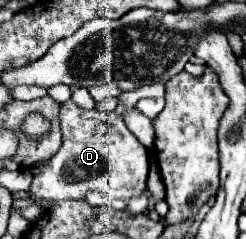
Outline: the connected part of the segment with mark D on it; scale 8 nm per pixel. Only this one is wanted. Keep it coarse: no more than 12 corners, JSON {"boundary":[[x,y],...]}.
{"boundary":[[59,113],[63,145],[31,199],[117,199],[147,187],[149,153],[115,113]]}

